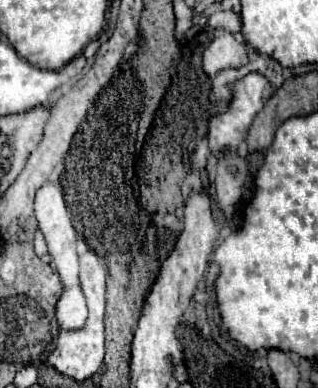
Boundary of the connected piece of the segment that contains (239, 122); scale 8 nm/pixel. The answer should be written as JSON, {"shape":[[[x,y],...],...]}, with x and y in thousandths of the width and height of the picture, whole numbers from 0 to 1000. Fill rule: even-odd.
{"shape":[[[786,186],[774,191],[767,201],[742,206],[730,222],[730,263],[717,273],[717,284],[704,294],[679,294],[660,304],[660,325],[654,325],[654,361],[660,361],[660,387],[667,392],[686,392],[698,381],[723,381],[730,392],[748,387],[755,366],[767,361],[774,340],[780,340],[780,325],[792,320],[792,304],[799,294],[836,268],[836,258],[855,247],[855,222],[843,211],[843,201],[818,186]]]}

